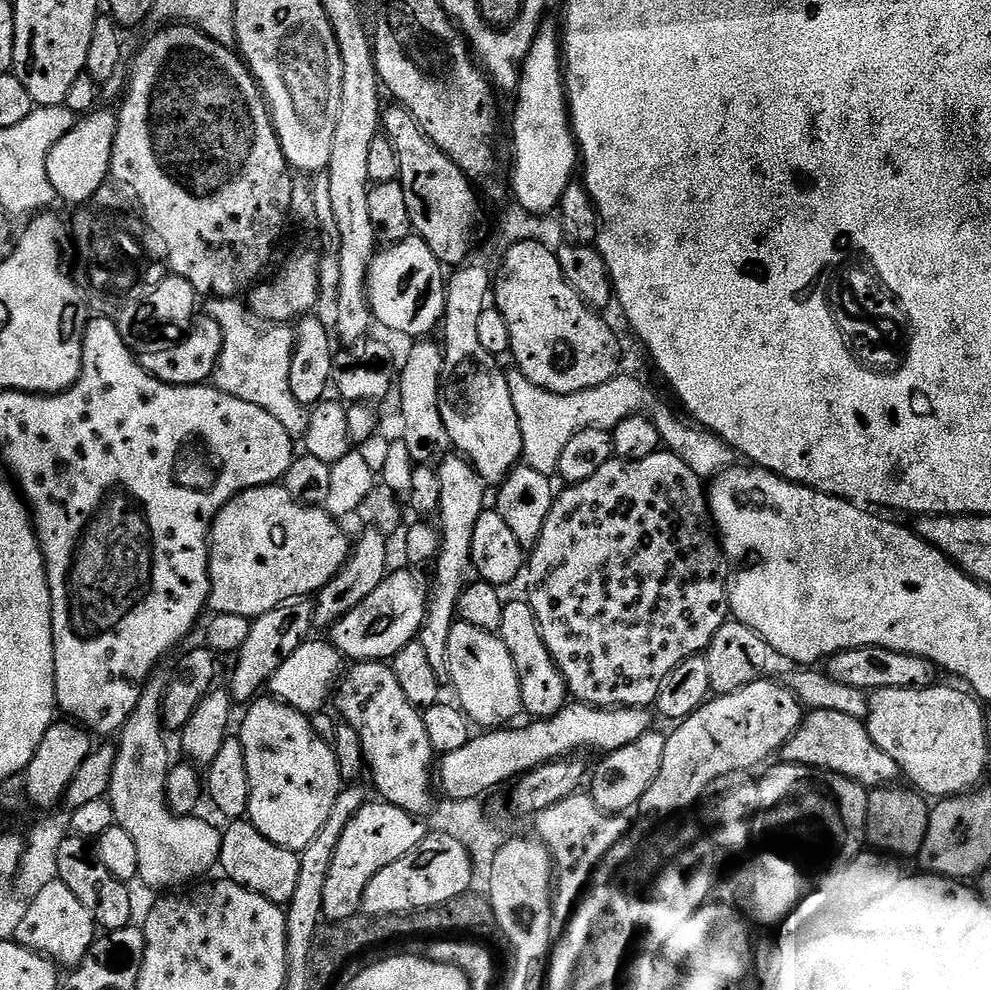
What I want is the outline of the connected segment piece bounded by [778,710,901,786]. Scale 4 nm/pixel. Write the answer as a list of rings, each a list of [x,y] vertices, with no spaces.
[[[838,710],[809,711],[800,728],[780,748],[778,756],[789,764],[806,764],[810,768],[823,768],[825,772],[849,776],[865,786],[884,786],[901,775],[894,758],[870,738],[867,723],[850,718],[850,714],[838,714]]]

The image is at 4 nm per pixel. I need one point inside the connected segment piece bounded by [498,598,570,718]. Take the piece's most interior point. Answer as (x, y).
(542, 691)

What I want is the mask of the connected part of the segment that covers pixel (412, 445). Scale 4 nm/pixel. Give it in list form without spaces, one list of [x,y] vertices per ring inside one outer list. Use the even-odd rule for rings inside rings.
[[[416,342],[404,360],[404,369],[398,372],[398,392],[400,388],[400,416],[404,419],[402,438],[410,450],[410,458],[416,464],[427,464],[433,458],[436,447],[445,443],[442,414],[438,410],[440,397],[440,375],[444,365],[441,345],[432,342]]]

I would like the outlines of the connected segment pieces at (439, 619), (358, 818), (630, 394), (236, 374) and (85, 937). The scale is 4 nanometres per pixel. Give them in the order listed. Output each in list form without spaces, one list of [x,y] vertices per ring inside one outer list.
[[[451,455],[446,457],[436,468],[438,494],[440,495],[440,509],[438,511],[438,518],[440,518],[440,526],[438,525],[439,552],[434,559],[436,577],[430,580],[428,612],[424,616],[418,637],[422,650],[426,650],[430,666],[434,668],[437,674],[444,674],[448,671],[446,646],[450,638],[450,630],[458,620],[456,607],[466,583],[464,575],[469,575],[472,566],[470,542],[474,538],[476,519],[486,511],[486,504],[484,504],[486,485],[484,481],[463,456]]]
[[[387,802],[379,803],[365,803],[342,830],[340,841],[332,854],[330,868],[324,874],[324,889],[321,891],[321,909],[329,921],[357,915],[364,887],[373,874],[390,862],[402,858],[402,854],[410,851],[426,835],[426,828],[416,821],[419,819],[413,813]]]
[[[518,370],[509,371],[510,398],[514,398],[514,410],[522,426],[523,463],[529,468],[538,470],[538,474],[551,477],[556,472],[558,458],[562,458],[562,450],[566,450],[566,442],[570,442],[570,438],[574,438],[578,430],[587,428],[611,430],[627,416],[641,414],[646,414],[658,430],[661,445],[678,458],[682,458],[682,462],[686,462],[686,466],[690,466],[690,470],[694,470],[696,476],[711,478],[737,463],[736,449],[730,447],[721,436],[714,432],[703,431],[687,419],[680,420],[668,405],[659,404],[652,397],[651,390],[642,381],[624,375],[618,374],[610,382],[602,382],[602,386],[594,386],[590,390],[574,394],[554,394],[534,386]]]
[[[208,298],[203,301],[203,315],[214,318],[224,335],[224,347],[216,359],[215,387],[234,398],[242,398],[242,402],[262,406],[266,414],[278,418],[286,434],[304,438],[310,412],[290,391],[290,362],[297,335],[287,323],[264,320],[241,302],[238,298]]]
[[[57,879],[43,887],[29,902],[14,939],[17,944],[29,948],[31,952],[47,956],[61,969],[71,970],[82,962],[82,958],[96,941],[97,935],[98,925],[94,918],[90,918],[86,906],[82,906],[82,902],[78,902],[78,898],[74,898],[69,888]]]

